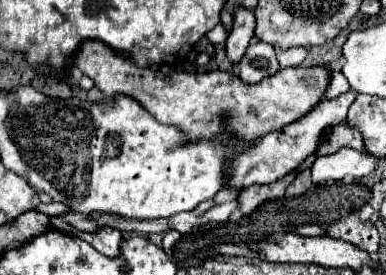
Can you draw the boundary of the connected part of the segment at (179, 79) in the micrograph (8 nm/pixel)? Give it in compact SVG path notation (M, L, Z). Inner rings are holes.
M84 41L74 57L74 65L88 75L94 85L104 93L108 101L116 95L134 97L156 121L184 129L190 143L212 141L216 137L234 137L226 149L230 157L244 153L260 137L270 131L278 131L300 117L304 117L314 105L324 99L324 91L330 83L330 67L290 67L280 69L276 75L262 79L260 83L244 83L240 77L226 71L208 73L174 73L165 76L161 71L140 69L130 59L116 55L102 41Z

